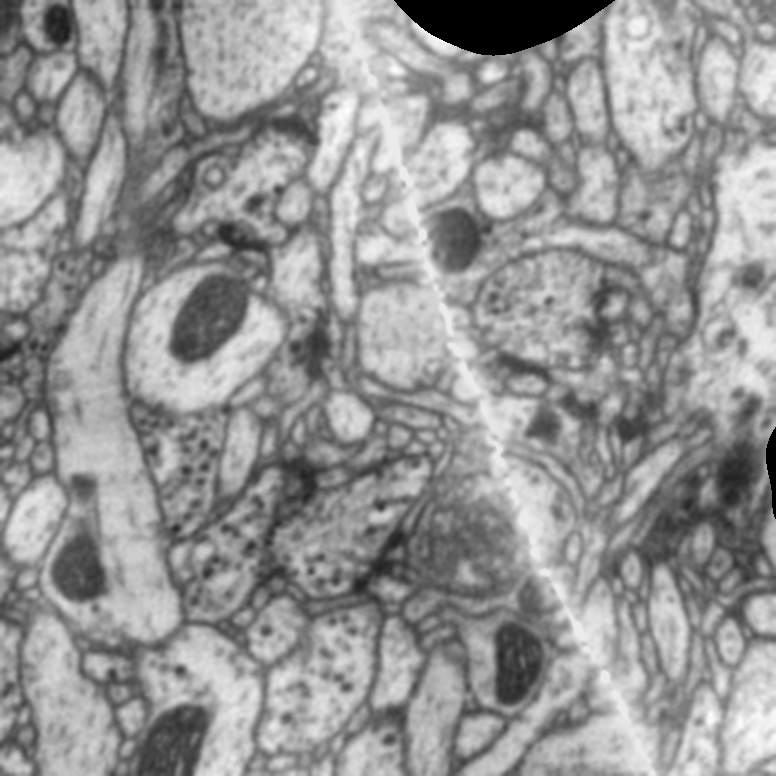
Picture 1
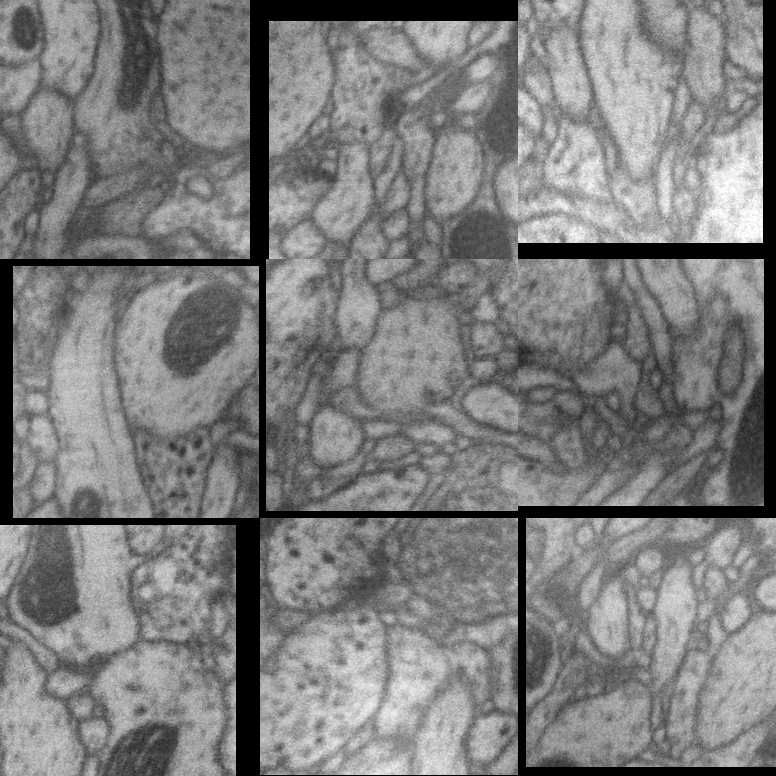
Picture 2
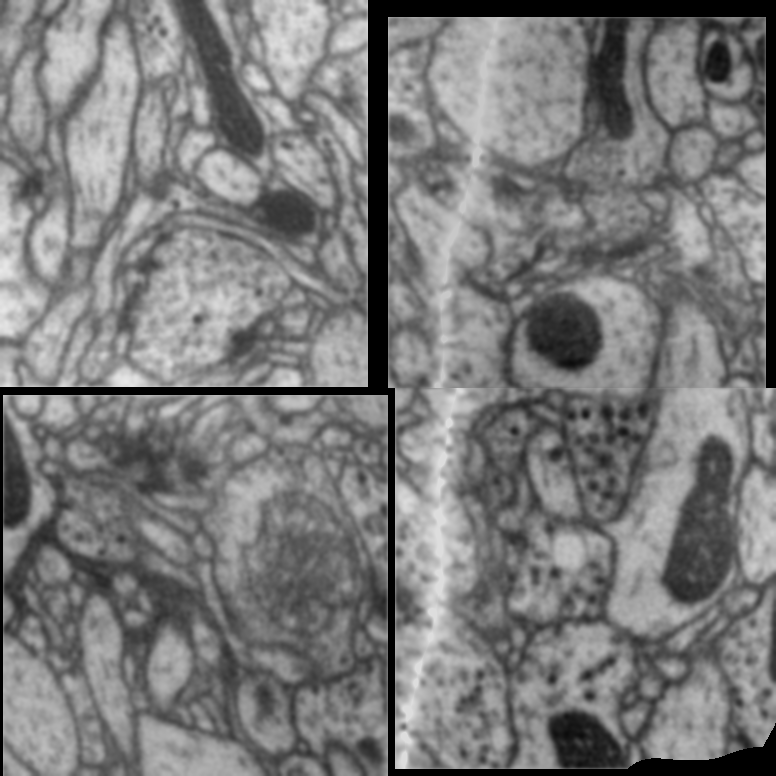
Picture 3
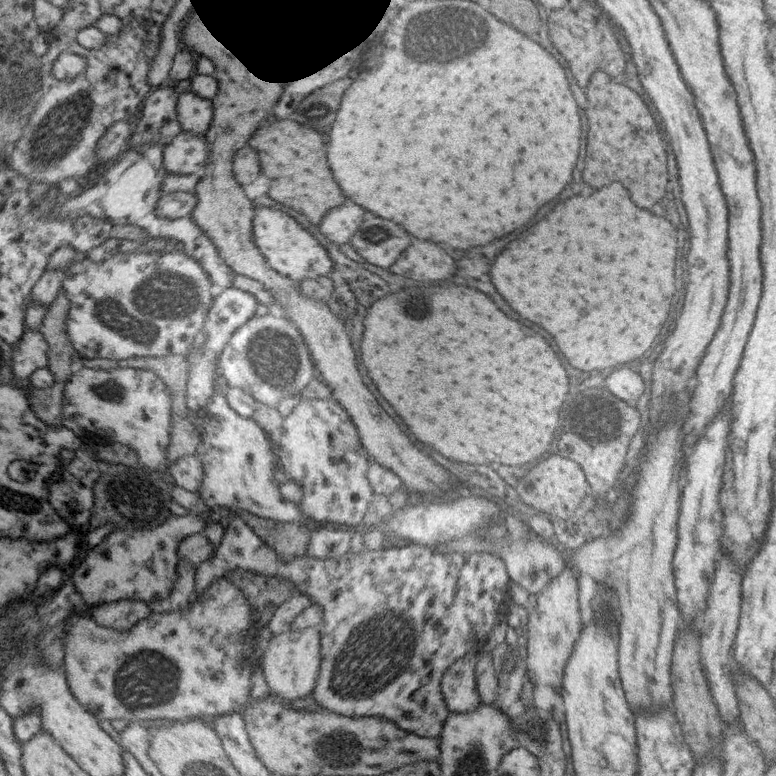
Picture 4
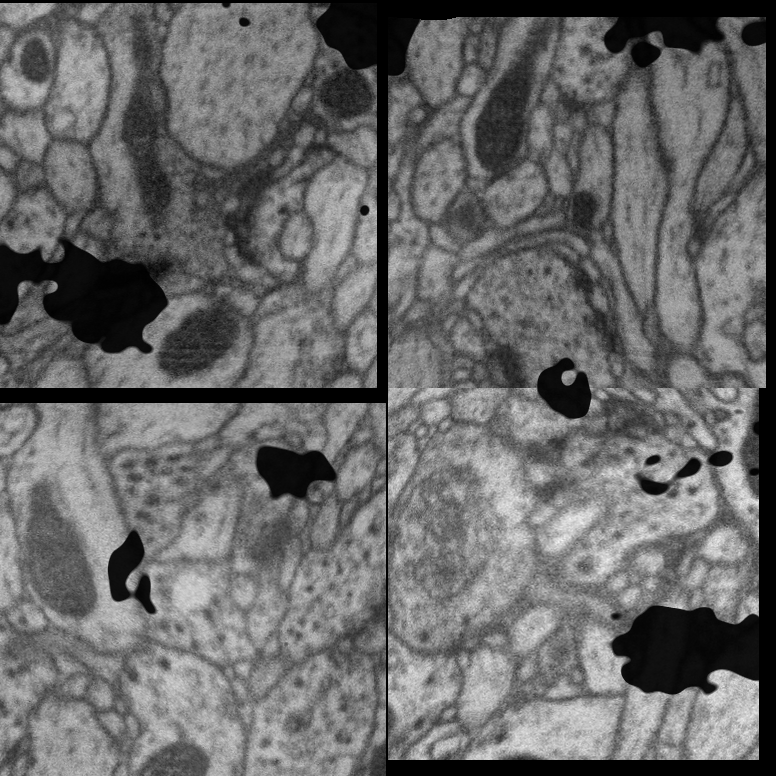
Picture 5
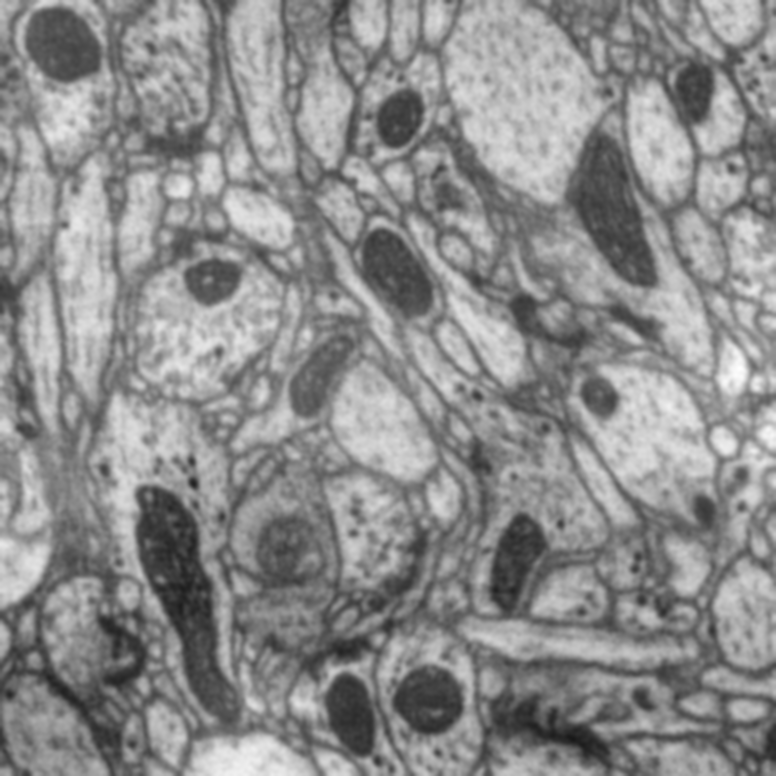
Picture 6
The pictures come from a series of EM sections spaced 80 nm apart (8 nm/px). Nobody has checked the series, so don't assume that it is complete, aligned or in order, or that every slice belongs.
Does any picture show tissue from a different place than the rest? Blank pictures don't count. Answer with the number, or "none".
4

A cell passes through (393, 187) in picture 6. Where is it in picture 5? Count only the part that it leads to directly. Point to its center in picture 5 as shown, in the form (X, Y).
(361, 148)

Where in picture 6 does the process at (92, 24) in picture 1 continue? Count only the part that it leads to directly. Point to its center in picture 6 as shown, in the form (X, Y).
(660, 147)

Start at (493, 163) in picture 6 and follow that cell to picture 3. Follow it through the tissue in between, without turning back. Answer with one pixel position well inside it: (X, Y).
(509, 51)

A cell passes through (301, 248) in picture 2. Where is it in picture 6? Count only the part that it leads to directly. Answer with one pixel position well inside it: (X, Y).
(454, 249)

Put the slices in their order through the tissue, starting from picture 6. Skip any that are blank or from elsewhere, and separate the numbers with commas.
6, 5, 3, 2, 1

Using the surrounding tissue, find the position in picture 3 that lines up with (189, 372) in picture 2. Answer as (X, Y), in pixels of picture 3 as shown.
(570, 361)

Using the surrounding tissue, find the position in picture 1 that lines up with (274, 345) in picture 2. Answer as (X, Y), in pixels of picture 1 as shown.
(283, 346)

